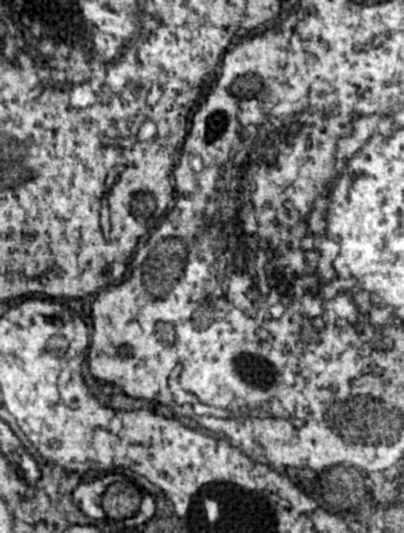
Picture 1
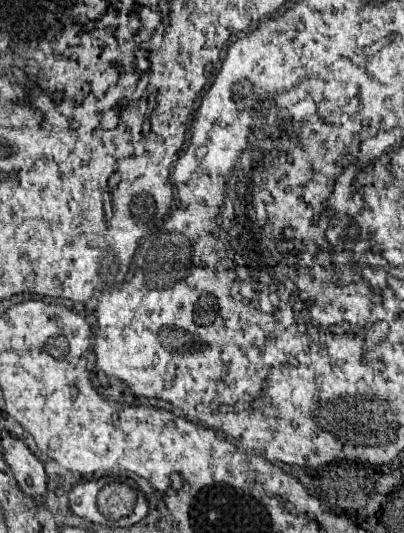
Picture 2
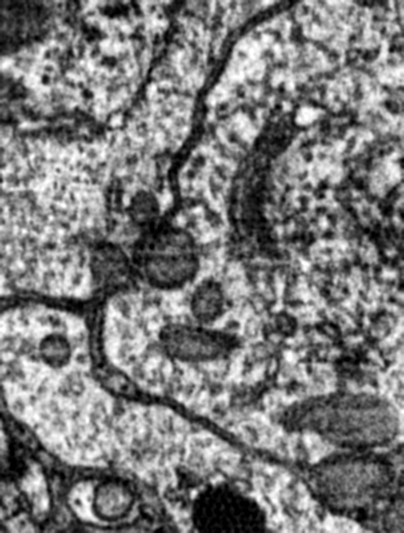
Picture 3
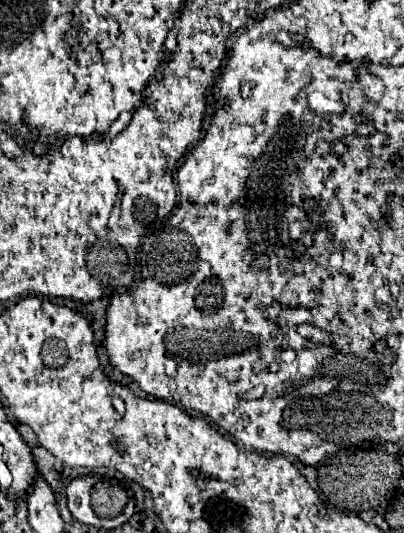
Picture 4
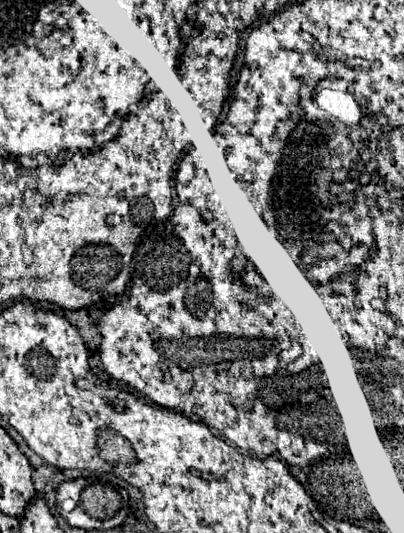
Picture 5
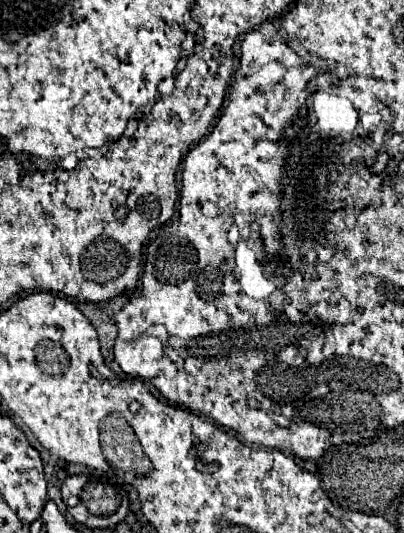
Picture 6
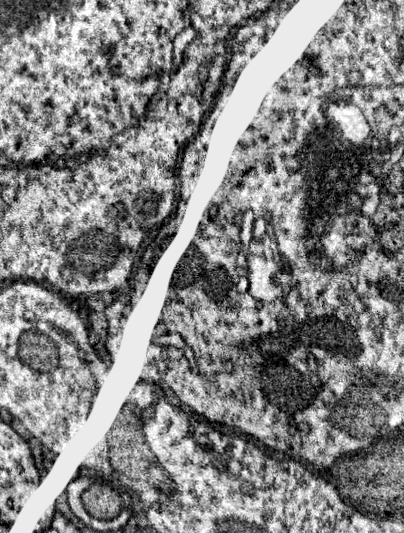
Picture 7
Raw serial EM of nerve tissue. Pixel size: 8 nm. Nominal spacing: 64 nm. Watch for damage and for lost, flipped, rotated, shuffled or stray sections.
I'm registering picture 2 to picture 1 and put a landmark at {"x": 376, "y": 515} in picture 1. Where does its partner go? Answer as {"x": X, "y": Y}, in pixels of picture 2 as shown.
{"x": 376, "y": 515}

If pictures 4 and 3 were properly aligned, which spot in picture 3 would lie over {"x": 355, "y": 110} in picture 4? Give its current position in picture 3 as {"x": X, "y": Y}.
{"x": 355, "y": 110}

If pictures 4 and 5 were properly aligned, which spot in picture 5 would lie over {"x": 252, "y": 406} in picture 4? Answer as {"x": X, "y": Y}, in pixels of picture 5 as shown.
{"x": 243, "y": 411}

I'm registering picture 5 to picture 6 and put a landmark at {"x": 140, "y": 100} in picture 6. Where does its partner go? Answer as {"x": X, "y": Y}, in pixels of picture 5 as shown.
{"x": 132, "y": 104}

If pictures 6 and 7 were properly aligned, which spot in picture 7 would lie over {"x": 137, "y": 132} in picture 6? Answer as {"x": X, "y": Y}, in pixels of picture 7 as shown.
{"x": 132, "y": 129}

